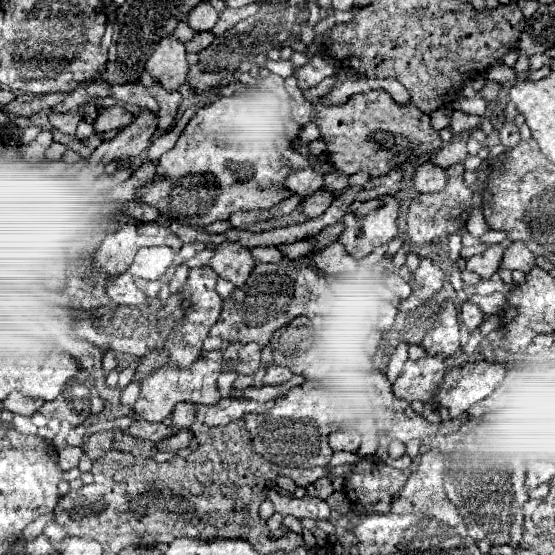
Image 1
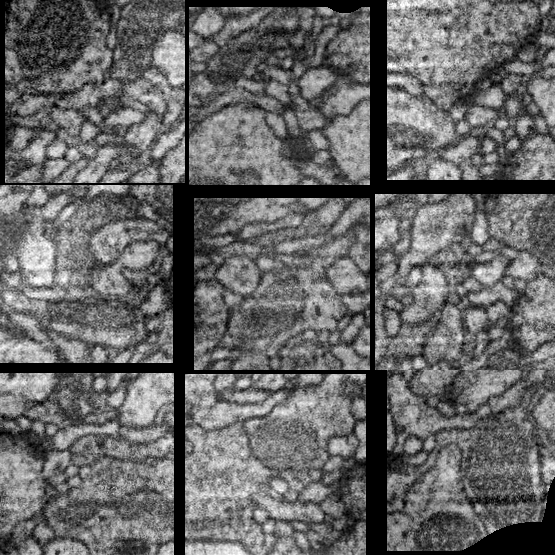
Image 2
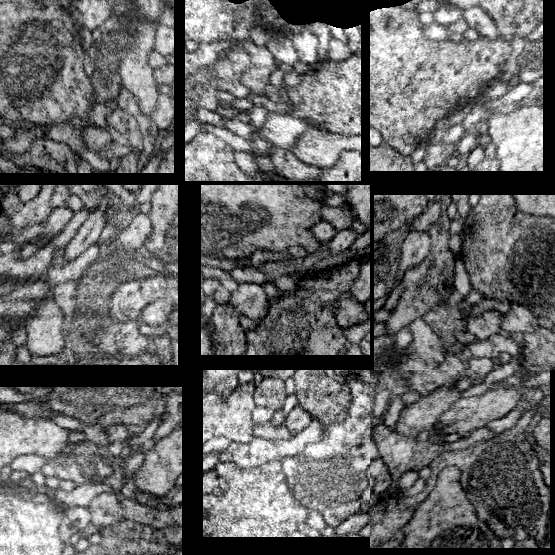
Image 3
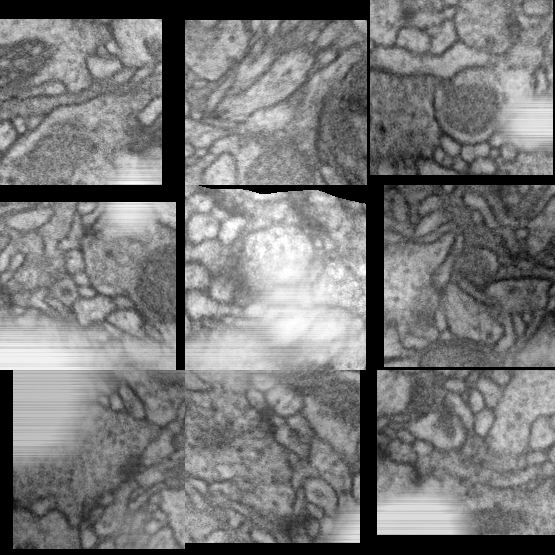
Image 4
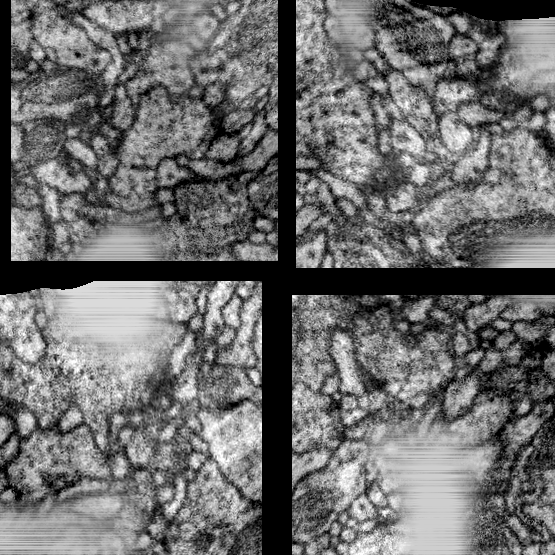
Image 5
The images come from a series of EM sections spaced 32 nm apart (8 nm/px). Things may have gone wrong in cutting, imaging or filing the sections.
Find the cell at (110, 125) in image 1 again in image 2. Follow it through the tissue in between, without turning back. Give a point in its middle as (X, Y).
(125, 117)

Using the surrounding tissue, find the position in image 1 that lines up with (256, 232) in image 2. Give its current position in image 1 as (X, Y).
(248, 220)

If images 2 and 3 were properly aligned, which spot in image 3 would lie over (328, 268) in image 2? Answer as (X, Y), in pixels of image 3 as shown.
(330, 300)

